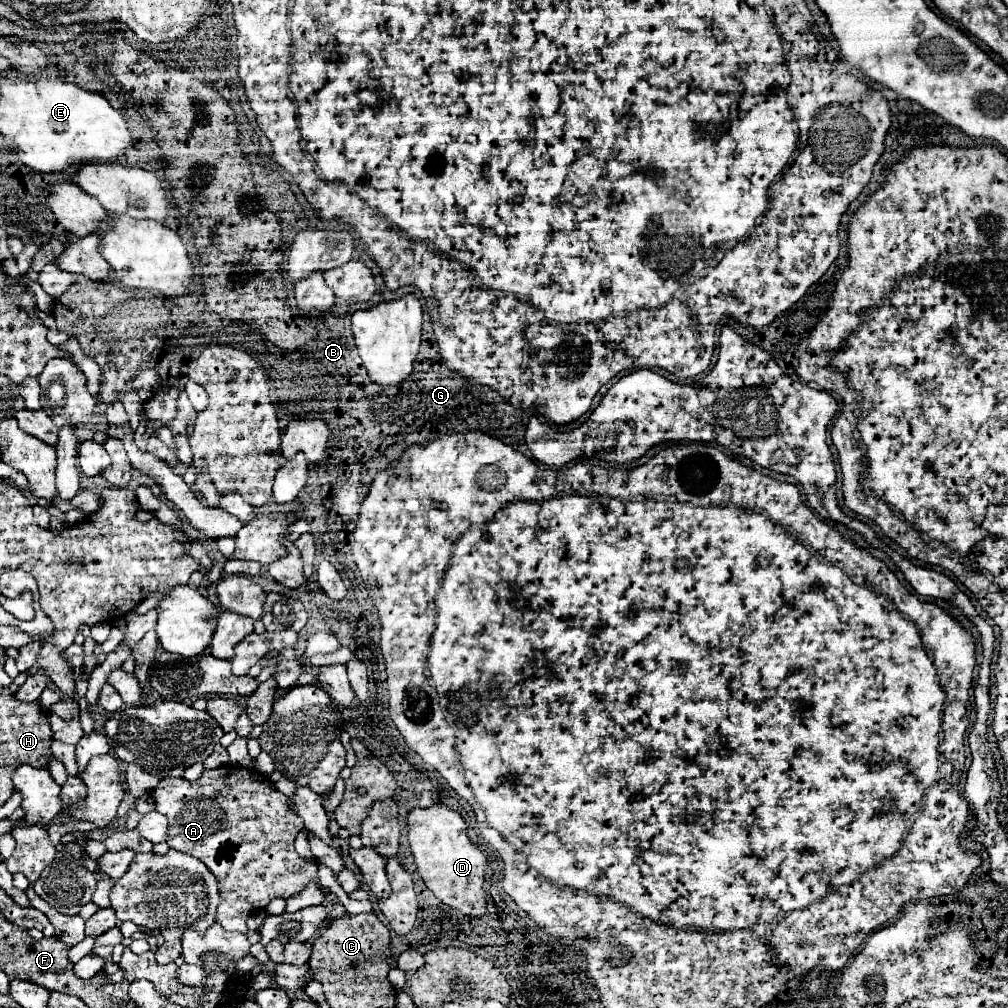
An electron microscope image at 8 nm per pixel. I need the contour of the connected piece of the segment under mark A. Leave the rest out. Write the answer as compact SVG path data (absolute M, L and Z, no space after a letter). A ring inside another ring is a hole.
M220 766L214 770L206 770L202 778L188 782L184 778L162 778L154 790L150 790L154 798L156 812L168 818L170 840L168 846L196 856L206 864L206 868L216 876L220 904L216 912L216 922L222 924L224 930L246 932L248 940L260 942L260 932L248 930L246 920L252 910L262 910L272 898L290 898L304 890L310 882L318 880L318 866L310 860L304 860L294 850L294 840L300 830L304 830L302 818L290 812L288 796L278 792L270 780L254 772L252 768L240 766Z

